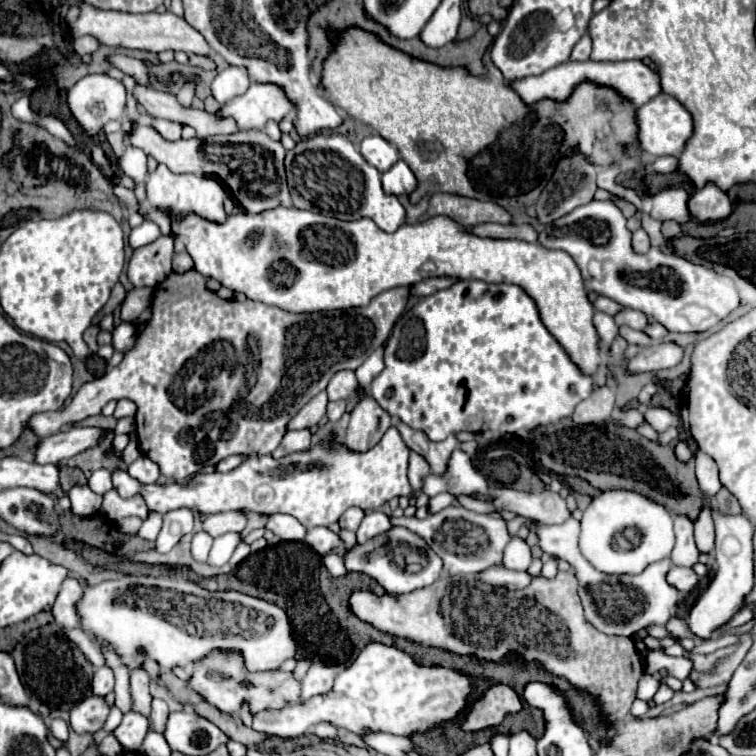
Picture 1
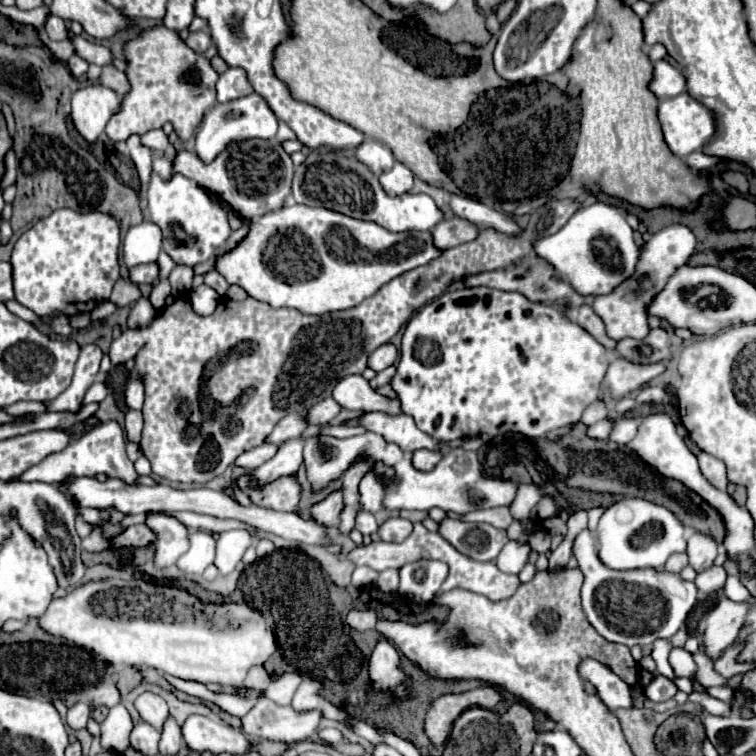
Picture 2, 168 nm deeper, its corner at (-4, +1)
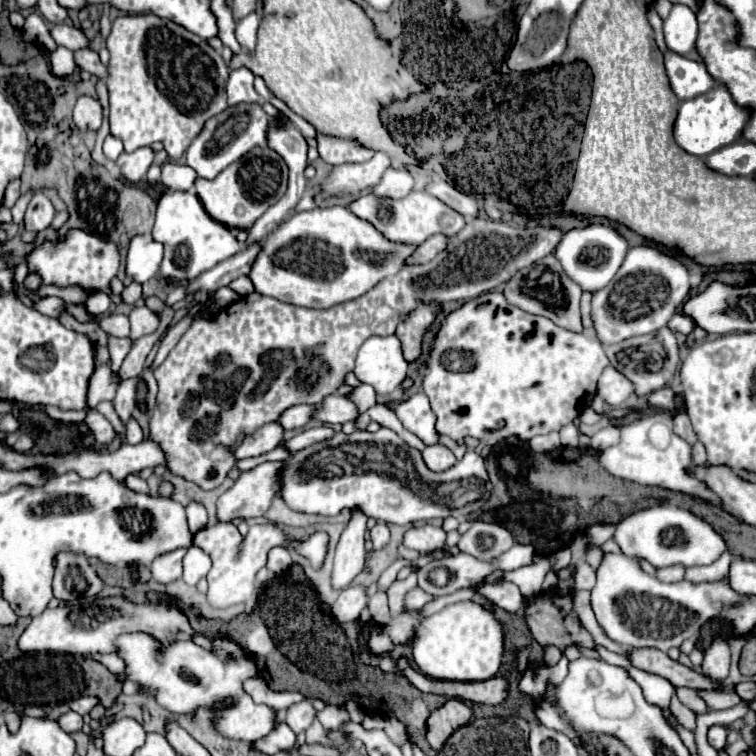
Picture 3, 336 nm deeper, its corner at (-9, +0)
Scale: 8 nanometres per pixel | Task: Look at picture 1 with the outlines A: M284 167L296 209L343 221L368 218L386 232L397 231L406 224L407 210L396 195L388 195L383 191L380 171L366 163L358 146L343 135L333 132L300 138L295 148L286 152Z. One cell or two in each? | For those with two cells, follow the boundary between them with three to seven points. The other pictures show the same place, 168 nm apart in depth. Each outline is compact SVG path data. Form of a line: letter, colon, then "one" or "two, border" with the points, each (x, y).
A: one

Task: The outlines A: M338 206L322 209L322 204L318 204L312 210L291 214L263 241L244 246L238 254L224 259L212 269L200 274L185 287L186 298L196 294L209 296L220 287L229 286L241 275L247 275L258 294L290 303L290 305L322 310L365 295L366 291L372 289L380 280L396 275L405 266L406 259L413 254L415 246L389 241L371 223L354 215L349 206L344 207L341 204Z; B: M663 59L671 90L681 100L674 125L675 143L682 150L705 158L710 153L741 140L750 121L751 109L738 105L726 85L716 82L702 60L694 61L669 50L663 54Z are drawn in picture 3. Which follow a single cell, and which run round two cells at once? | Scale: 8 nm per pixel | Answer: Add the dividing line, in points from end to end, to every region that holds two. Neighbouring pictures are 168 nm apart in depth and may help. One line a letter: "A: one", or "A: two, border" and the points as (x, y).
A: two, border (262, 241), (261, 249), (249, 268), (249, 275)
B: two, border (717, 82), (710, 90), (681, 101)

